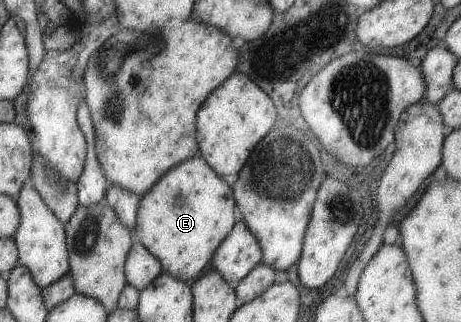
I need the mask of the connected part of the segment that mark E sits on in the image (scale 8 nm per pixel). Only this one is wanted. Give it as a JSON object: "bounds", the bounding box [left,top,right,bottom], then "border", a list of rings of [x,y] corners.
{"bounds":[132,156,238,281],"border":[[[192,156],[168,168],[139,197],[132,235],[158,260],[162,269],[180,281],[195,280],[214,250],[238,221],[231,186],[200,157]]]}

